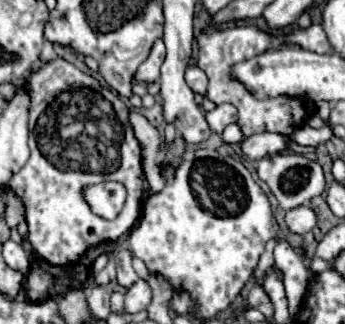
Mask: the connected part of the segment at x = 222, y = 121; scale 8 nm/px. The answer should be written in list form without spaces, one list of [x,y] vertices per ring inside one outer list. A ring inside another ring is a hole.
[[[218,104],[214,110],[206,112],[206,120],[210,124],[210,128],[216,132],[216,134],[222,134],[222,130],[236,122],[238,120],[238,112],[232,104]]]

